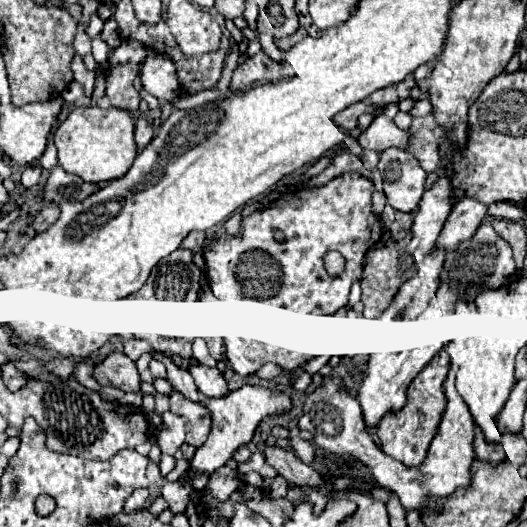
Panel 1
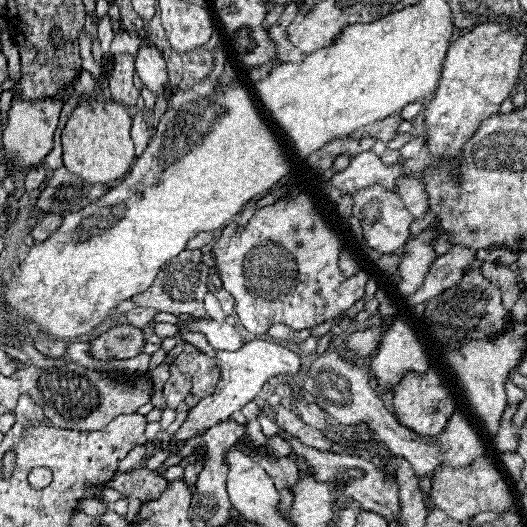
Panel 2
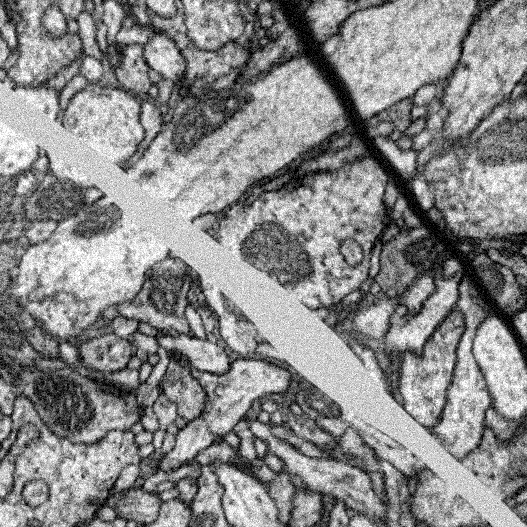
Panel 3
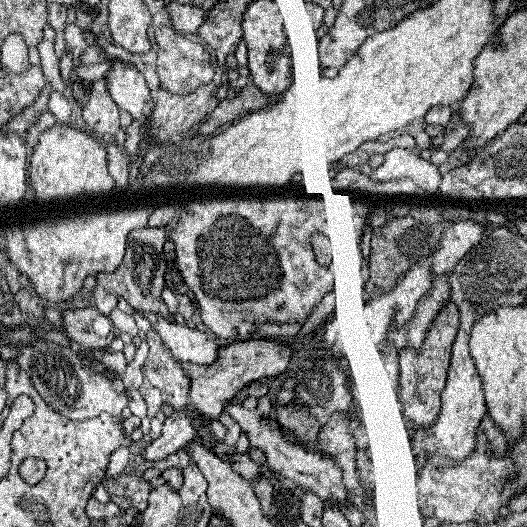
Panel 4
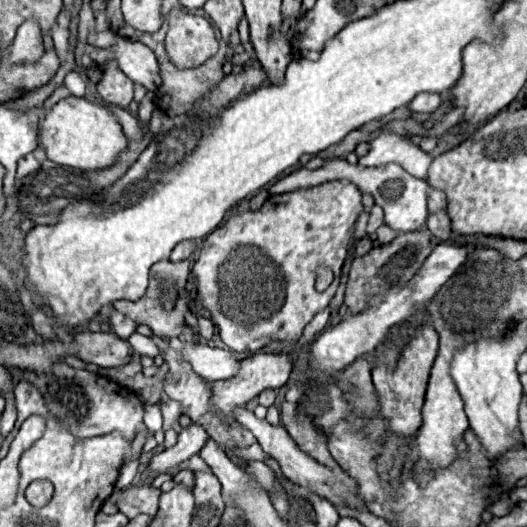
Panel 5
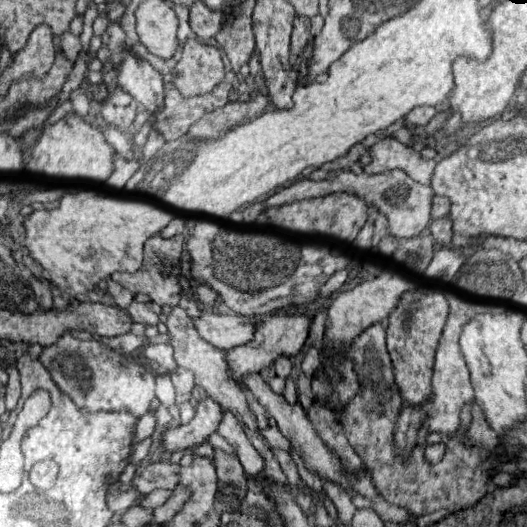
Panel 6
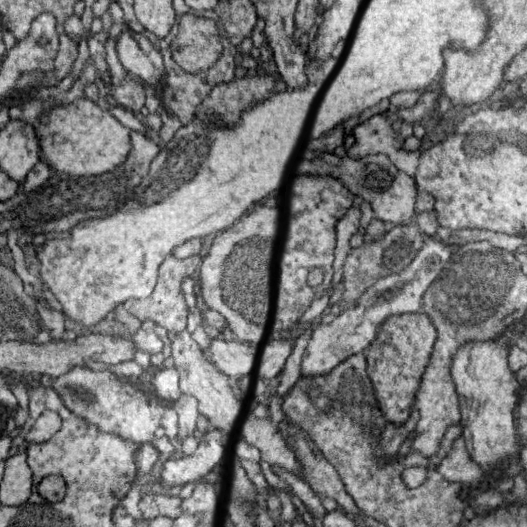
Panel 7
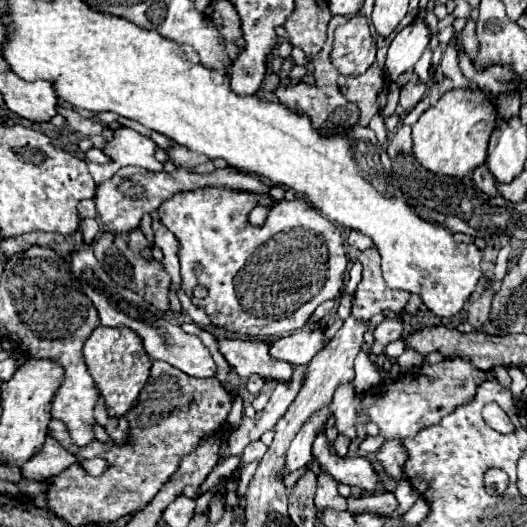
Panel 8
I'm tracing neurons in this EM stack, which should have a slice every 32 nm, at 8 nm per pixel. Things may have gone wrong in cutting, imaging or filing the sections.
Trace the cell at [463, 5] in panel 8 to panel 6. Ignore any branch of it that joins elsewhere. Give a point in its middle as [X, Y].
[71, 46]

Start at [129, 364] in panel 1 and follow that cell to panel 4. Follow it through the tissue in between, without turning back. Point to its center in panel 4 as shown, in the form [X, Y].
[80, 326]

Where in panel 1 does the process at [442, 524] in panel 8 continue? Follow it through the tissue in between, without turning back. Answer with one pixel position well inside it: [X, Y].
[85, 492]

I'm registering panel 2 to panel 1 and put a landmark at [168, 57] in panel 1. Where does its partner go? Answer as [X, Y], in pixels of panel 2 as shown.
[160, 51]

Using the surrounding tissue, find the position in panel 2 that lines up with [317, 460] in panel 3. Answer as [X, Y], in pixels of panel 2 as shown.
[325, 453]

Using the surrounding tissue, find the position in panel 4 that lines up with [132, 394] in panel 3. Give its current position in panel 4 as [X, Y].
[118, 376]

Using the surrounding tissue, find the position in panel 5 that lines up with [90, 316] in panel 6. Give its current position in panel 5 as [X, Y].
[87, 346]

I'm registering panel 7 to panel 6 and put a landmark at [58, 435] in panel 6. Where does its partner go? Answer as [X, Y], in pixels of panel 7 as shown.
[66, 452]

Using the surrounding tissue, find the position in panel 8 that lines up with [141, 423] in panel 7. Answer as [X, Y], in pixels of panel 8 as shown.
[394, 417]

